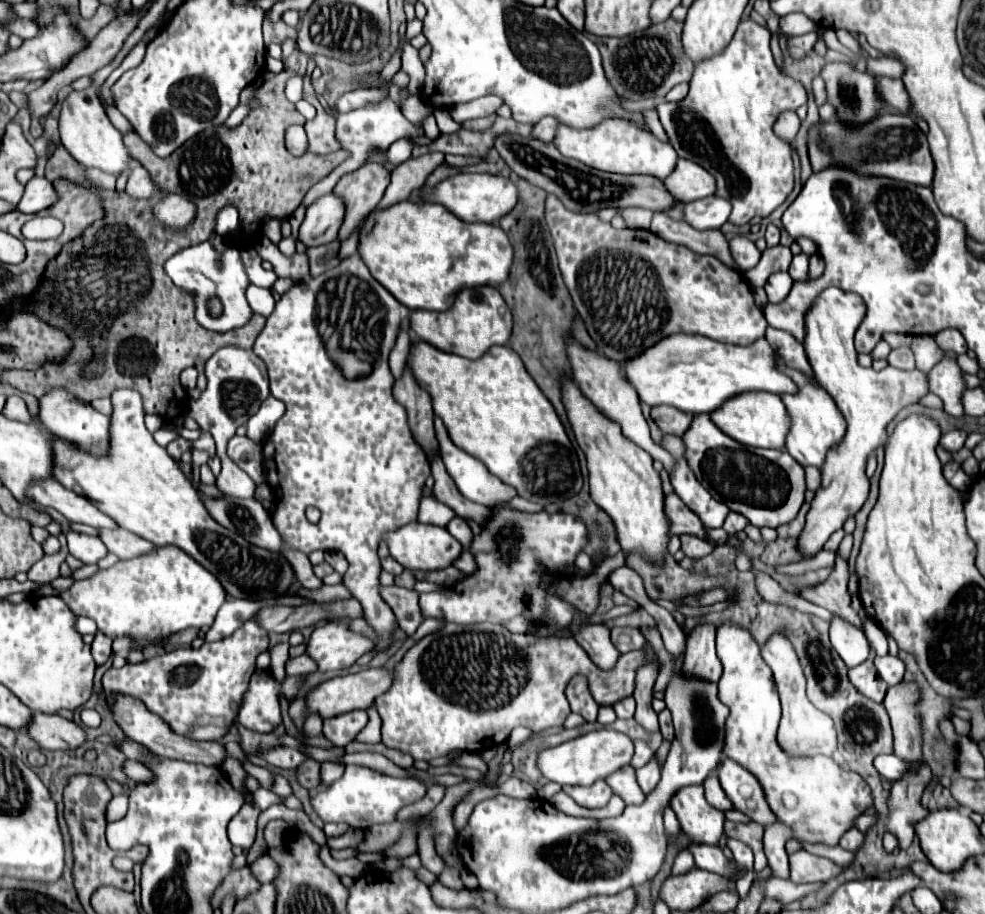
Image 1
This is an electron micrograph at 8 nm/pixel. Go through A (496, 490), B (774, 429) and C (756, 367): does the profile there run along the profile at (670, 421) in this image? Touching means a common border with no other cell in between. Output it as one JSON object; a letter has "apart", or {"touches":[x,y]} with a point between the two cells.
{"A":"apart","B":"apart","C":{"touches":[676,407]}}

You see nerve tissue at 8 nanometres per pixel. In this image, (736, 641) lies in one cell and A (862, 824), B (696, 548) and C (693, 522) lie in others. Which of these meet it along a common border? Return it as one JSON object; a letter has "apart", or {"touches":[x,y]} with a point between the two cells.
{"A":{"touches":[859,815]},"B":"apart","C":"apart"}

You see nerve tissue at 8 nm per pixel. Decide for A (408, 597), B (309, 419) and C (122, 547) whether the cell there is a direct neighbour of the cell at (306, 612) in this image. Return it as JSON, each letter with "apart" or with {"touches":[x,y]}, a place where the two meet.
{"A":"apart","B":{"touches":[359,605]},"C":"apart"}

